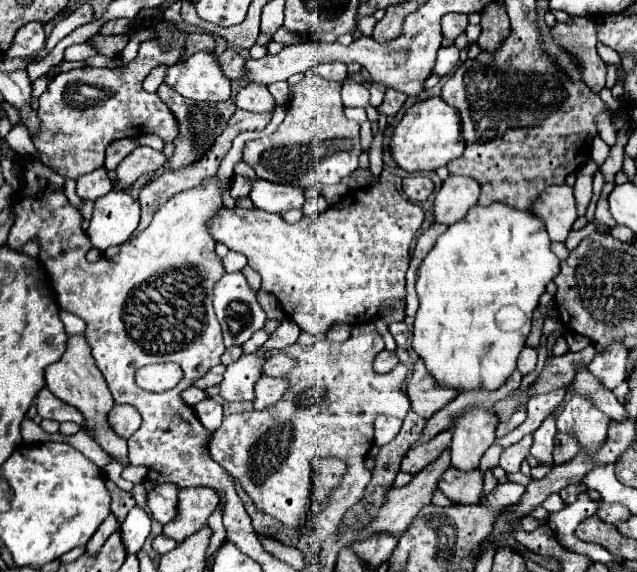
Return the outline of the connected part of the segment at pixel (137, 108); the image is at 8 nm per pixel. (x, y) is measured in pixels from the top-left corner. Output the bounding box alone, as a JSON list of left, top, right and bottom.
[33,41,183,179]

